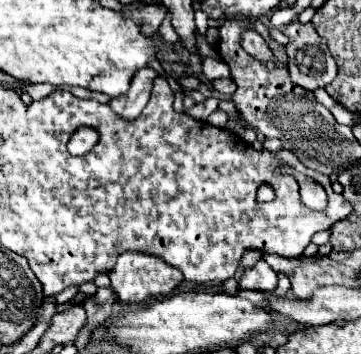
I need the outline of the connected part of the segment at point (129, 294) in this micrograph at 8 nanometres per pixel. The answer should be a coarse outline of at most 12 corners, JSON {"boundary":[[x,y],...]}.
{"boundary":[[121,254],[109,274],[119,302],[171,294],[181,272],[151,254]]}

